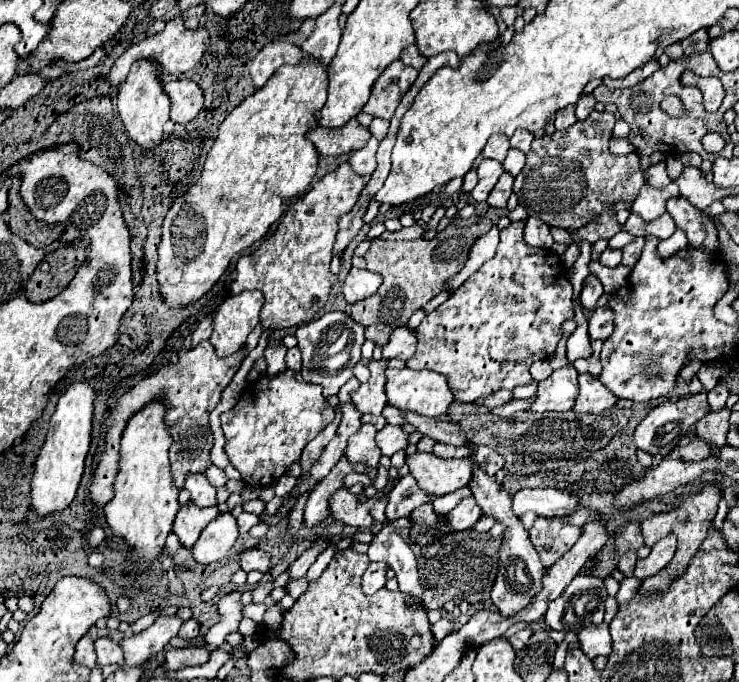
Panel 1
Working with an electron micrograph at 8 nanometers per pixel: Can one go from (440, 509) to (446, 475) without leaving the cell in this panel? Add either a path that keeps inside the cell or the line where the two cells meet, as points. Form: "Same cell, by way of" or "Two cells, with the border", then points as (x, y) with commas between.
Two cells, with the border (435, 498), (445, 496), (458, 489), (468, 486)

